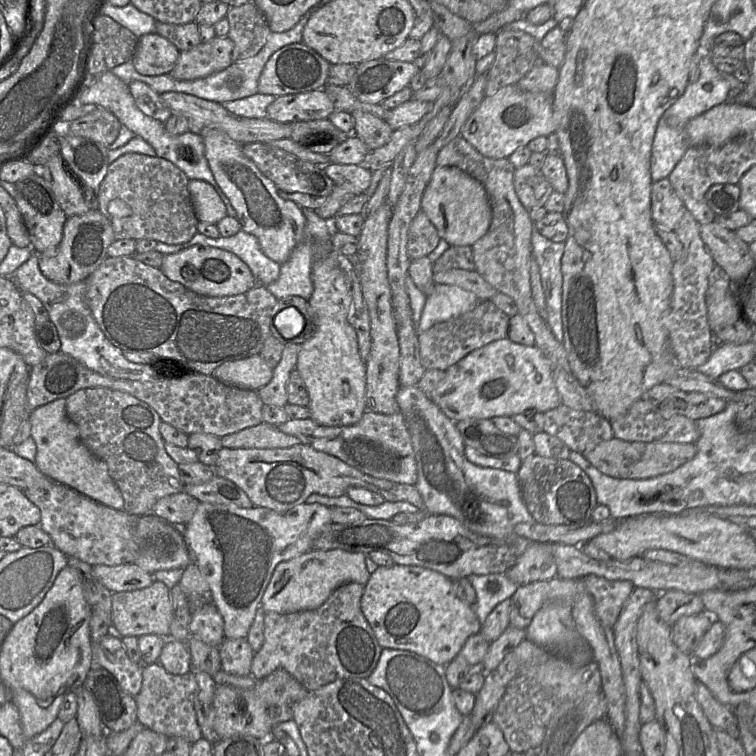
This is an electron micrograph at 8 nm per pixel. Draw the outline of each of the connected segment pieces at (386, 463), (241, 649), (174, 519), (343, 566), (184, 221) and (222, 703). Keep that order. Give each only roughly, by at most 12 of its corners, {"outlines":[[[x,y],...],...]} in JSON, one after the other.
{"outlines":[[[401,411],[277,427],[364,474],[417,483]],[[225,638],[221,670],[247,676],[254,656],[246,638]],[[183,490],[160,498],[152,513],[184,526],[199,503]],[[310,550],[279,563],[265,612],[321,606],[339,586],[365,585],[366,555]],[[158,156],[109,164],[97,209],[116,239],[198,233],[189,178]],[[284,669],[216,685],[216,740],[261,741],[308,692]]]}

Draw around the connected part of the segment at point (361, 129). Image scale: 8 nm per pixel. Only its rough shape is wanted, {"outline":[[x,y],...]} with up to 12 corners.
{"outline":[[359,110],[354,134],[370,150],[390,140],[393,130],[381,118]]}

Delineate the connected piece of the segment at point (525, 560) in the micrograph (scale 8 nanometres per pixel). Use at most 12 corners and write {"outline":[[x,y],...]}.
{"outline":[[532,542],[505,574],[519,586],[557,577],[555,543]]}

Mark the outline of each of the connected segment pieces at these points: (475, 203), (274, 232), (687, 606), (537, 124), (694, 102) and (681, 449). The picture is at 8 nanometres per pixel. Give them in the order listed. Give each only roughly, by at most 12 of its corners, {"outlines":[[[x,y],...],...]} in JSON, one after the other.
{"outlines":[[[436,166],[423,211],[450,246],[472,246],[492,212],[484,186]],[[224,132],[203,136],[241,230],[285,263],[304,239],[295,202]],[[659,593],[656,608],[669,626],[704,610],[699,593]],[[516,84],[485,96],[460,136],[508,158],[555,132],[553,94]],[[712,55],[698,80],[658,121],[652,183],[668,178],[688,150],[687,123],[728,102],[730,84]],[[613,437],[582,454],[605,475],[648,479],[691,460],[696,443]]]}

